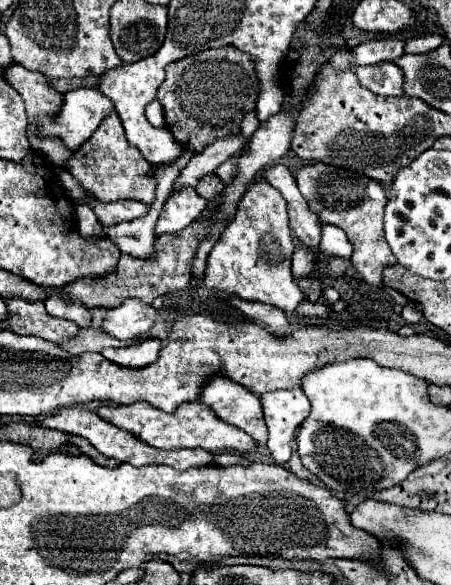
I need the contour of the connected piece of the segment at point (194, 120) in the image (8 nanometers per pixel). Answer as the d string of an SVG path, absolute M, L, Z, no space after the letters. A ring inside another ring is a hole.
M234 46L204 50L166 66L166 80L158 88L158 102L164 108L166 128L184 150L202 152L214 140L238 132L246 112L256 108L256 74L248 54Z

